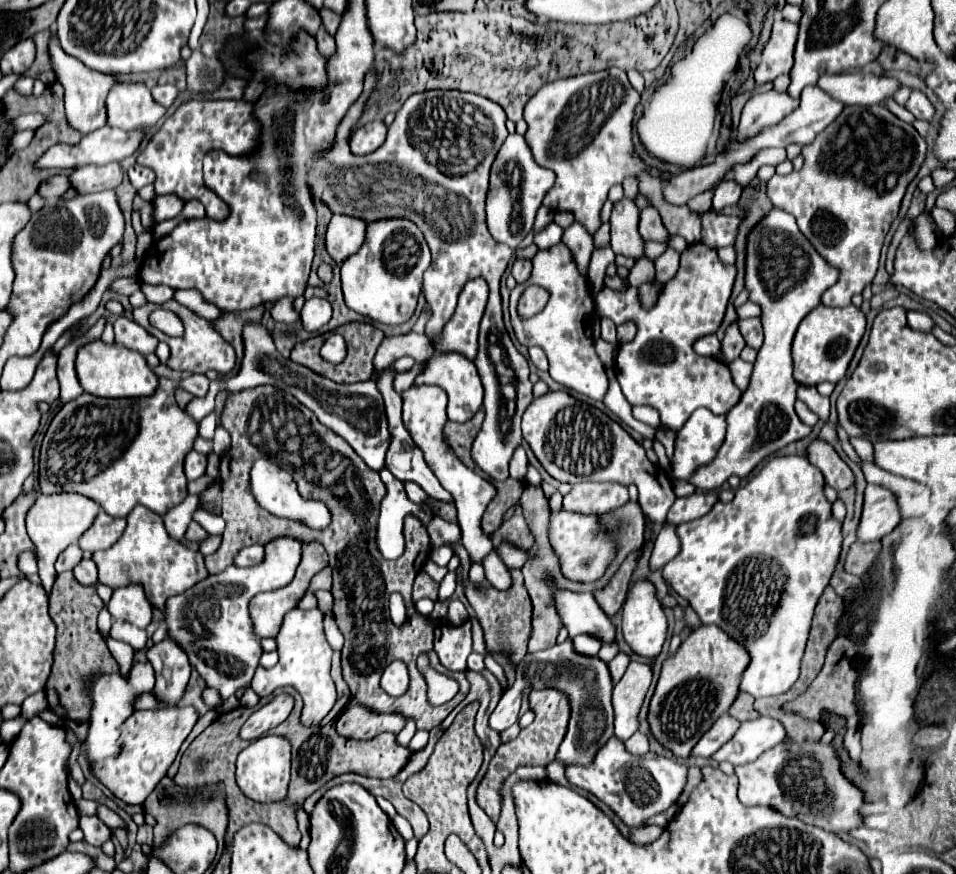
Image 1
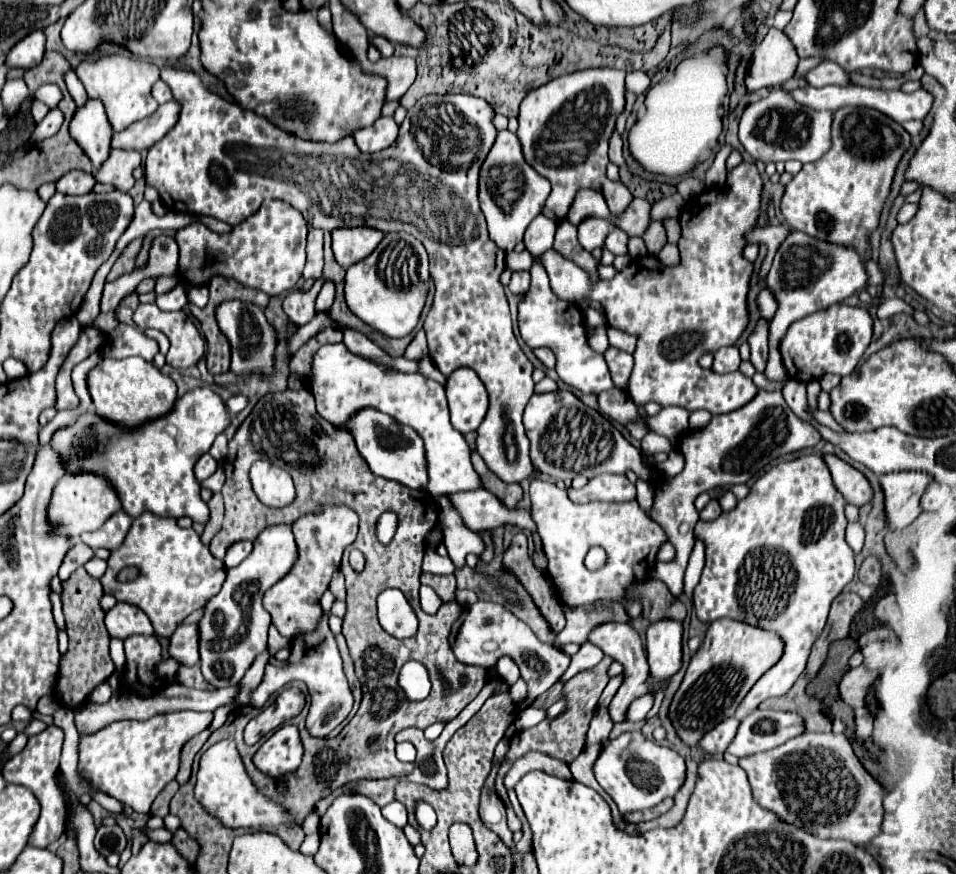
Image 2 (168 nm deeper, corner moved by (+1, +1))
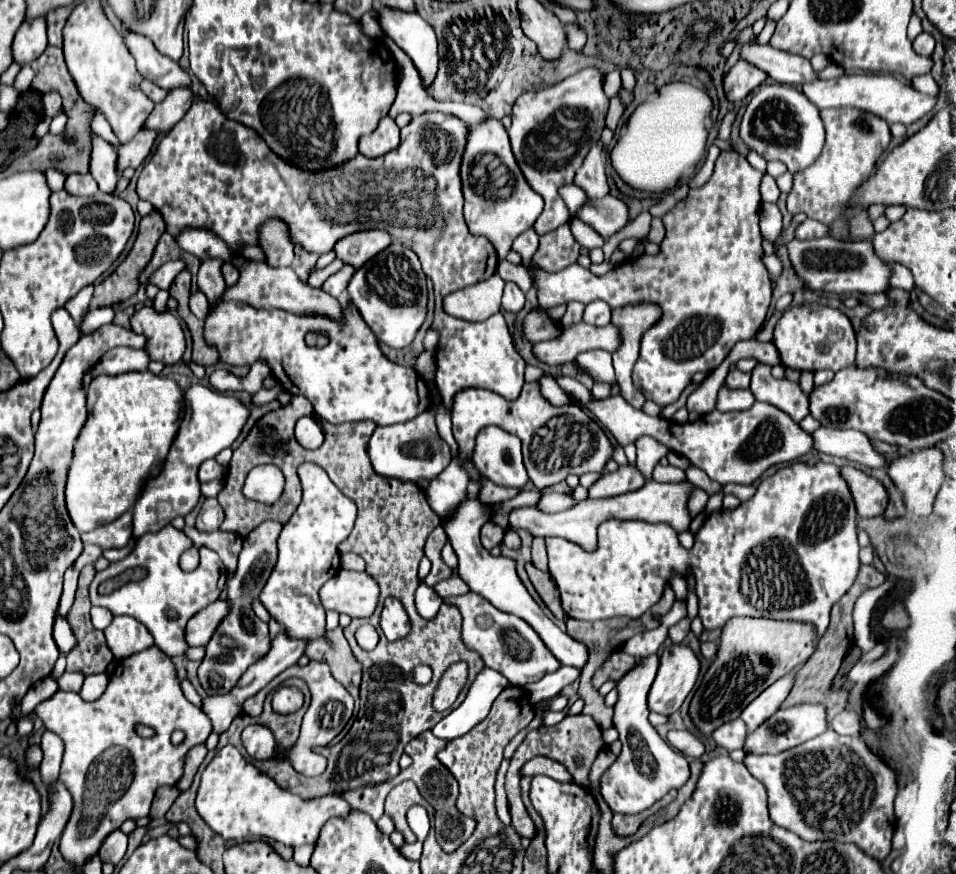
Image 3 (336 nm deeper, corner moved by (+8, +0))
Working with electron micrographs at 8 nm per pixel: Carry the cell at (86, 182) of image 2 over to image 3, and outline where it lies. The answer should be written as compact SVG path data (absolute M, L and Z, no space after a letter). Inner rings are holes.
M86 173L86 175L68 175L64 189L70 195L94 195L98 191L96 181L90 173Z

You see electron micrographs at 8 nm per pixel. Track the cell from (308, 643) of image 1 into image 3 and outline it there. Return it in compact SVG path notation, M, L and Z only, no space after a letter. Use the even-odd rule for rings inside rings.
M310 661L306 667L292 665L290 669L282 671L282 673L280 673L278 677L274 677L260 693L256 693L254 697L250 697L250 699L244 703L246 715L250 715L250 717L260 715L266 695L282 685L284 679L288 679L288 677L300 677L300 679L304 679L304 681L308 683L308 687L310 687L310 693L312 693L310 707L308 707L308 711L306 711L306 715L304 715L304 721L302 721L302 731L300 731L299 738L294 744L298 747L298 753L308 753L308 751L312 751L314 745L328 745L328 743L348 725L348 721L350 721L350 717L352 717L352 709L354 709L354 699L352 699L352 695L350 695L346 689L342 689L342 685L332 677L332 673L330 673L330 669L328 669L326 663Z

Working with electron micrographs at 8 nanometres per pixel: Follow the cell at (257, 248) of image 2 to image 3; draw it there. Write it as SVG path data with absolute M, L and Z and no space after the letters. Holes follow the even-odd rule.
M270 219L260 229L260 247L268 257L270 267L290 267L294 259L294 245L290 241L284 221Z

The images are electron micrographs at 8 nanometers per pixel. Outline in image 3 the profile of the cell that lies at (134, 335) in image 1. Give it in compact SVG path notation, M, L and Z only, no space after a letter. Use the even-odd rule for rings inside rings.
M114 347L110 349L92 369L92 379L100 375L120 375L128 371L146 371L150 363L148 353L144 349L130 347Z

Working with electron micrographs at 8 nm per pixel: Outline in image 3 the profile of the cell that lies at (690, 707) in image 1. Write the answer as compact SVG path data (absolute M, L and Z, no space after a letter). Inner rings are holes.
M732 617L722 629L718 655L706 675L700 679L702 685L692 699L690 715L694 719L694 725L702 735L710 735L720 725L738 719L744 707L754 701L764 689L768 689L768 685L804 665L812 655L814 645L816 627L812 623Z

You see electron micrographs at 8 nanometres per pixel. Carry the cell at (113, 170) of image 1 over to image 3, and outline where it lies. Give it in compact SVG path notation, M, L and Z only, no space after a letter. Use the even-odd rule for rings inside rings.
M142 129L132 141L118 147L118 171L122 173L126 167L140 167L144 159L150 155L150 149L160 133L152 129Z

